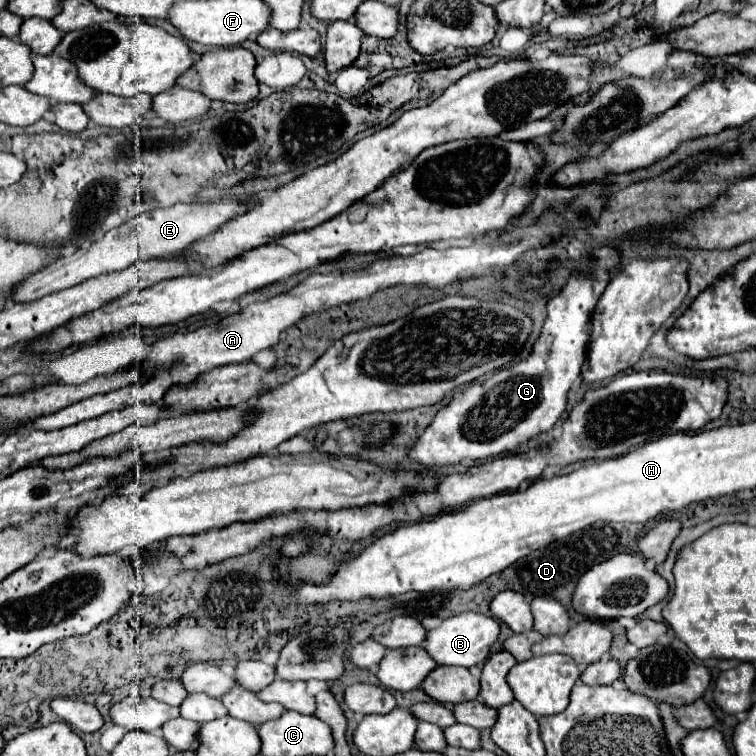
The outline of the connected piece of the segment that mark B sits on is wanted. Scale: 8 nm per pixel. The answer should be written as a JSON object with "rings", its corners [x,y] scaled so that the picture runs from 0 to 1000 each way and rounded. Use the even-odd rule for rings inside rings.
{"rings":[[[608,811],[587,819],[582,829],[566,835],[561,858],[579,880],[624,882],[643,874],[643,869],[648,866],[648,856],[659,848],[659,840],[661,840],[661,824],[653,816],[638,811]]]}

